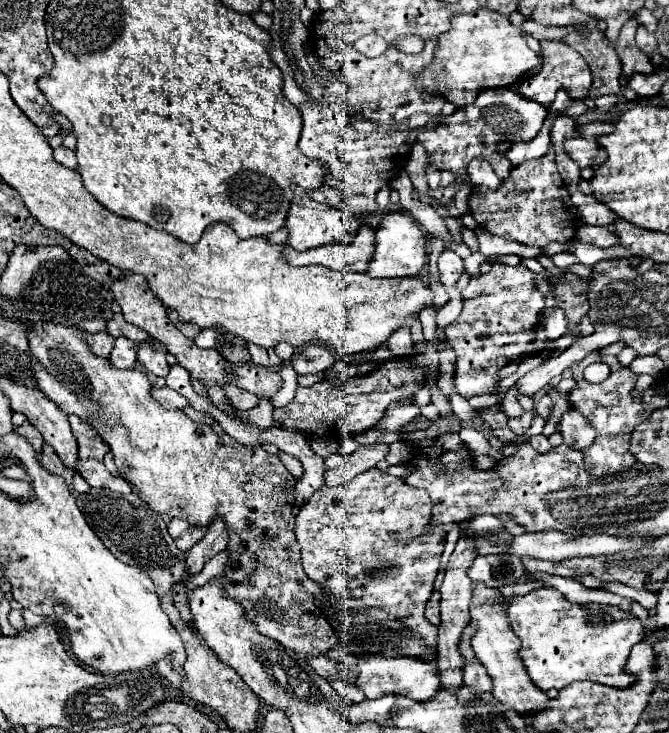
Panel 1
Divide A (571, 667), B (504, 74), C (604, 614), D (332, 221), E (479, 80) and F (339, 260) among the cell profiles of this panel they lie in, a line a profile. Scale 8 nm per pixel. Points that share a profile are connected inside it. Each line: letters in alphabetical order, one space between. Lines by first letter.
A C
B E
D
F

